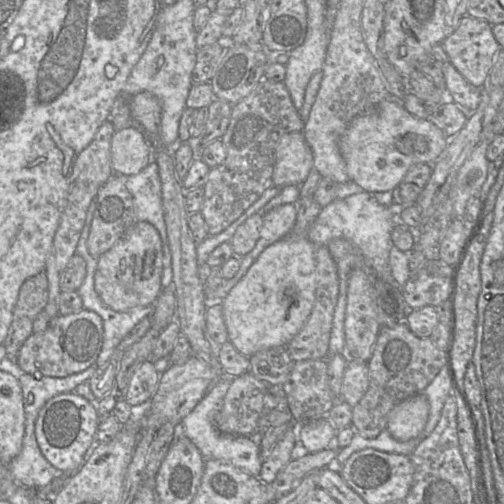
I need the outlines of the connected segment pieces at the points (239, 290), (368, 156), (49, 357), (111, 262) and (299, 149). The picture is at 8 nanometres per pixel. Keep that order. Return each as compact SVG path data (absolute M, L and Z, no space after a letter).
M308 196L308 197L299 198L299 200L296 202L296 209L297 209L297 216L292 231L284 238L271 244L270 246L268 246L262 251L262 253L258 256L256 261L248 269L247 273L230 290L228 295L223 299L221 303L223 308L223 318L228 333L228 340L234 345L234 347L239 353L241 353L246 357L251 357L253 354L265 349L269 349L277 346L287 346L287 344L293 339L293 337L302 329L314 306L315 291L316 291L315 249L316 246L323 246L323 245L315 245L313 242L311 242L307 237L307 232L311 224L319 215L322 207L314 200L313 196Z
M392 97L381 101L372 111L355 117L340 139L340 152L349 180L370 194L392 192L415 164L432 164L450 138L428 119L409 113Z
M86 309L50 319L47 329L32 333L21 346L16 363L24 372L36 379L42 377L66 377L94 365L102 348L103 323L101 317Z
M136 221L123 236L97 259L94 289L102 302L114 311L154 305L161 290L162 242L157 229L146 221Z
M302 132L284 134L275 150L273 185L302 185L313 168L313 153Z

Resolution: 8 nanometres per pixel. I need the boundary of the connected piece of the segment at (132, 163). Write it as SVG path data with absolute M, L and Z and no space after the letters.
M140 128L115 131L110 153L113 175L136 175L152 160L151 147Z

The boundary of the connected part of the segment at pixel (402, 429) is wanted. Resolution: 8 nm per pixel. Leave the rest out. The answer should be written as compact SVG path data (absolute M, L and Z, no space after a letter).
M424 393L415 394L398 403L389 413L386 430L399 441L422 435L428 421L430 405Z

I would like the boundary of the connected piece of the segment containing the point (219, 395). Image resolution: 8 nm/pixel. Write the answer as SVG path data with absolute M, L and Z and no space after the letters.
M225 375L217 379L204 398L179 422L179 433L189 438L196 445L205 461L219 460L241 470L246 470L244 467L246 465L250 467L250 460L257 460L257 458L259 458L258 456L261 456L258 439L255 436L221 433L214 426L215 415L223 405L224 397L233 378L234 377Z

